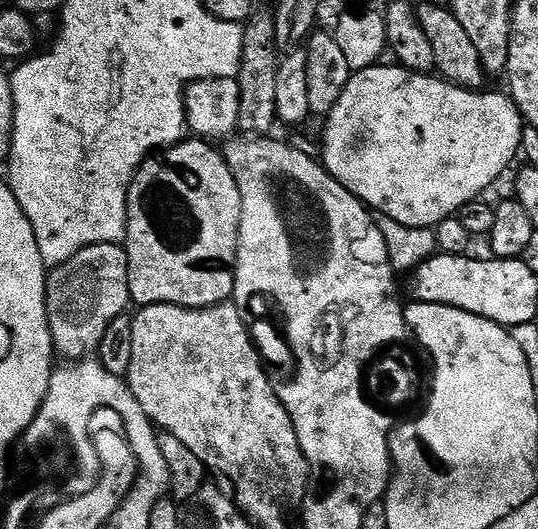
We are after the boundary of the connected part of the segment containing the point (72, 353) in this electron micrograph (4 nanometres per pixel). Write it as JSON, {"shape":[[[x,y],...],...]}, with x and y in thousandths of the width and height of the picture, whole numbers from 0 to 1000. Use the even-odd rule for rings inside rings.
{"shape":[[[221,461],[169,463],[138,490],[102,503],[87,535],[87,607],[93,611],[99,665],[106,677],[149,682],[180,665],[197,618],[242,577],[238,482]]]}

